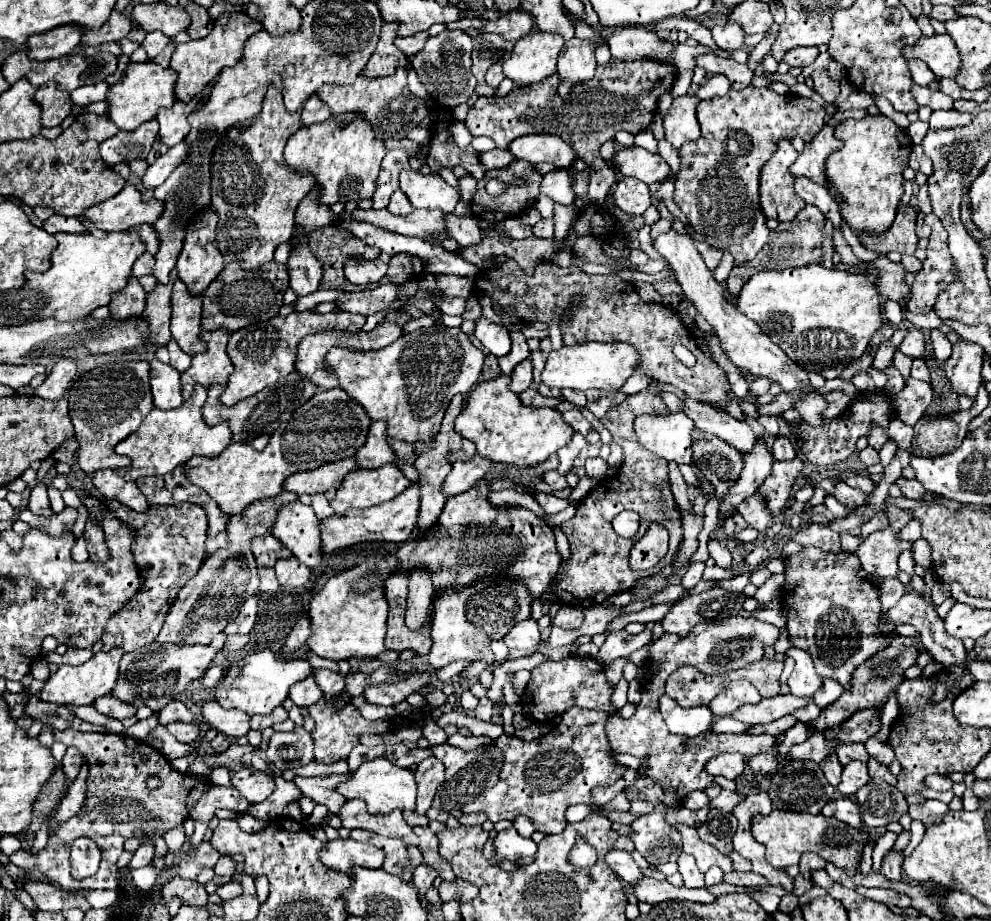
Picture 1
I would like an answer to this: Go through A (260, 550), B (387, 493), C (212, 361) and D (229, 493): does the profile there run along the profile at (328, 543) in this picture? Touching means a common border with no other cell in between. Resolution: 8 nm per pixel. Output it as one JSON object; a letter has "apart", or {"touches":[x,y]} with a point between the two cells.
{"A":"apart","B":{"touches":[373,505]},"C":"apart","D":"apart"}

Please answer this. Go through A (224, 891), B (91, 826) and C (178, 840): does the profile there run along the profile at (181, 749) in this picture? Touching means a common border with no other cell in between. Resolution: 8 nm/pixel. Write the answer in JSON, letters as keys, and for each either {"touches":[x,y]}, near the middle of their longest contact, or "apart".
{"A":"apart","B":{"touches":[162,753]},"C":"apart"}

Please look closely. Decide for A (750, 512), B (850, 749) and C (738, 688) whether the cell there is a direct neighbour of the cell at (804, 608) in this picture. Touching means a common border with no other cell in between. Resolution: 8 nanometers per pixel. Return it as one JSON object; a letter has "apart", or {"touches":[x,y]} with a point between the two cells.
{"A":"apart","B":"apart","C":"apart"}

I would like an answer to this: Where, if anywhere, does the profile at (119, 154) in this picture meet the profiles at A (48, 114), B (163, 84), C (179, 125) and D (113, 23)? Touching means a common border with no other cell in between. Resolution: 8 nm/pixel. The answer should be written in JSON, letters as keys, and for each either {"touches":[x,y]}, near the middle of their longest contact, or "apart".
{"A":"apart","B":{"touches":[138,126]},"C":{"touches":[158,129]},"D":"apart"}

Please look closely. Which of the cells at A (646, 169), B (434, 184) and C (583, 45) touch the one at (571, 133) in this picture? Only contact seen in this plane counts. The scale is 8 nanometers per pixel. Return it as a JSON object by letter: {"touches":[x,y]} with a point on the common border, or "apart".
{"A":{"touches":[614,169]},"B":"apart","C":{"touches":[574,84]}}

